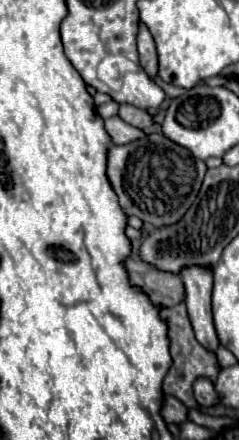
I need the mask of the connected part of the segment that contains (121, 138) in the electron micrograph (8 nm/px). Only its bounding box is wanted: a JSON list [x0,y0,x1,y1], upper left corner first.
[104,116,144,144]

